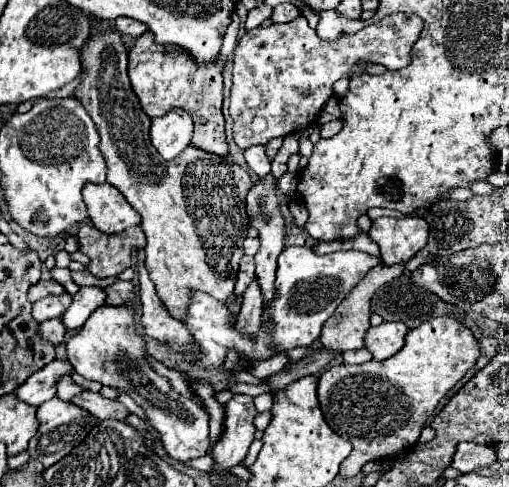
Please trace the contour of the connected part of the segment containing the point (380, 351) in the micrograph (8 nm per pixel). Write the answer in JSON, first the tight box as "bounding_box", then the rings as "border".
{"bounding_box":[365,322,409,360],"border":[[[383,322],[369,328],[365,346],[373,354],[373,360],[387,360],[403,348],[407,332],[409,328],[403,326],[403,322]]]}

